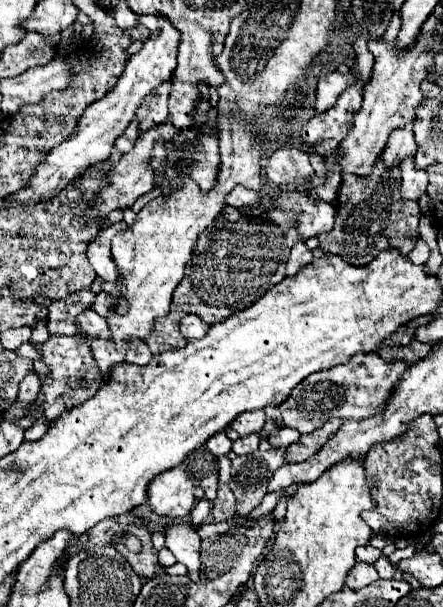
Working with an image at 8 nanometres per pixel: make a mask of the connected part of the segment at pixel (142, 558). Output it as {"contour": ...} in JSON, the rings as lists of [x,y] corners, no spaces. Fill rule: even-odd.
{"contour":[[[130,526],[128,528],[128,534],[134,534],[142,540],[142,552],[140,554],[132,554],[126,550],[126,546],[122,544],[122,540],[116,546],[116,550],[120,550],[124,554],[124,558],[130,562],[130,566],[134,568],[134,572],[138,576],[146,576],[146,578],[154,578],[158,574],[162,574],[162,570],[158,568],[158,556],[156,552],[152,550],[152,544],[150,544],[150,534],[142,528],[142,526]]]}

